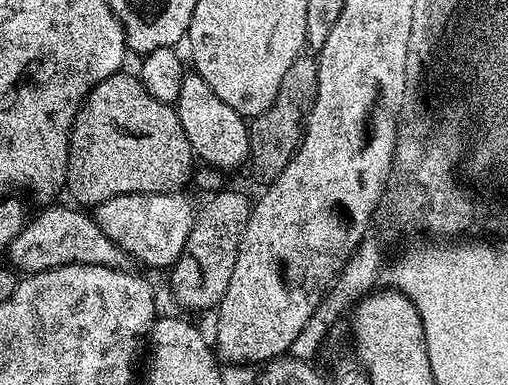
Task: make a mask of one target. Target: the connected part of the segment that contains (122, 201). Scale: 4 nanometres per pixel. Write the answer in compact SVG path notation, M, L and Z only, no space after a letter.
M181 192L172 194L120 194L114 198L109 198L96 207L95 221L97 227L111 241L119 244L119 248L123 248L123 252L127 252L134 263L142 262L145 266L169 268L183 252L195 217L194 207L189 207L189 202L183 195L184 193Z

